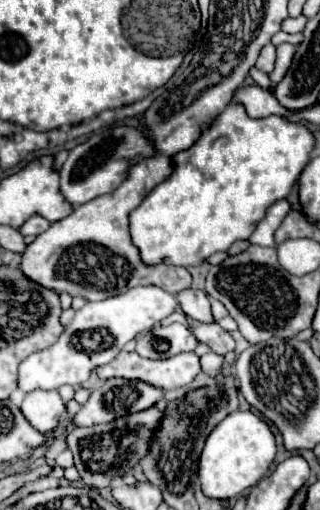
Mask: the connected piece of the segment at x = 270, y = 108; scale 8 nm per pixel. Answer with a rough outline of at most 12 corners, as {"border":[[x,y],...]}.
{"border":[[257,85],[237,89],[231,103],[263,119],[287,115],[271,91]]}

